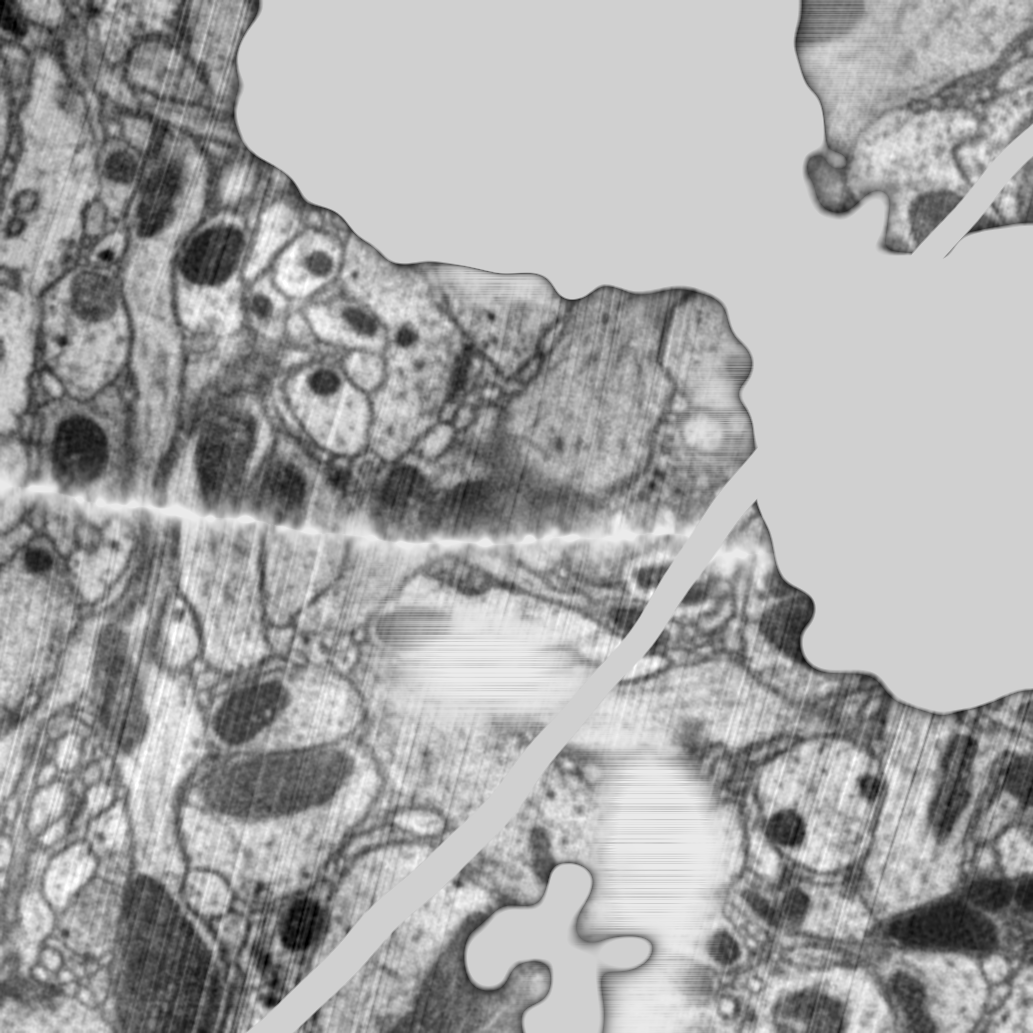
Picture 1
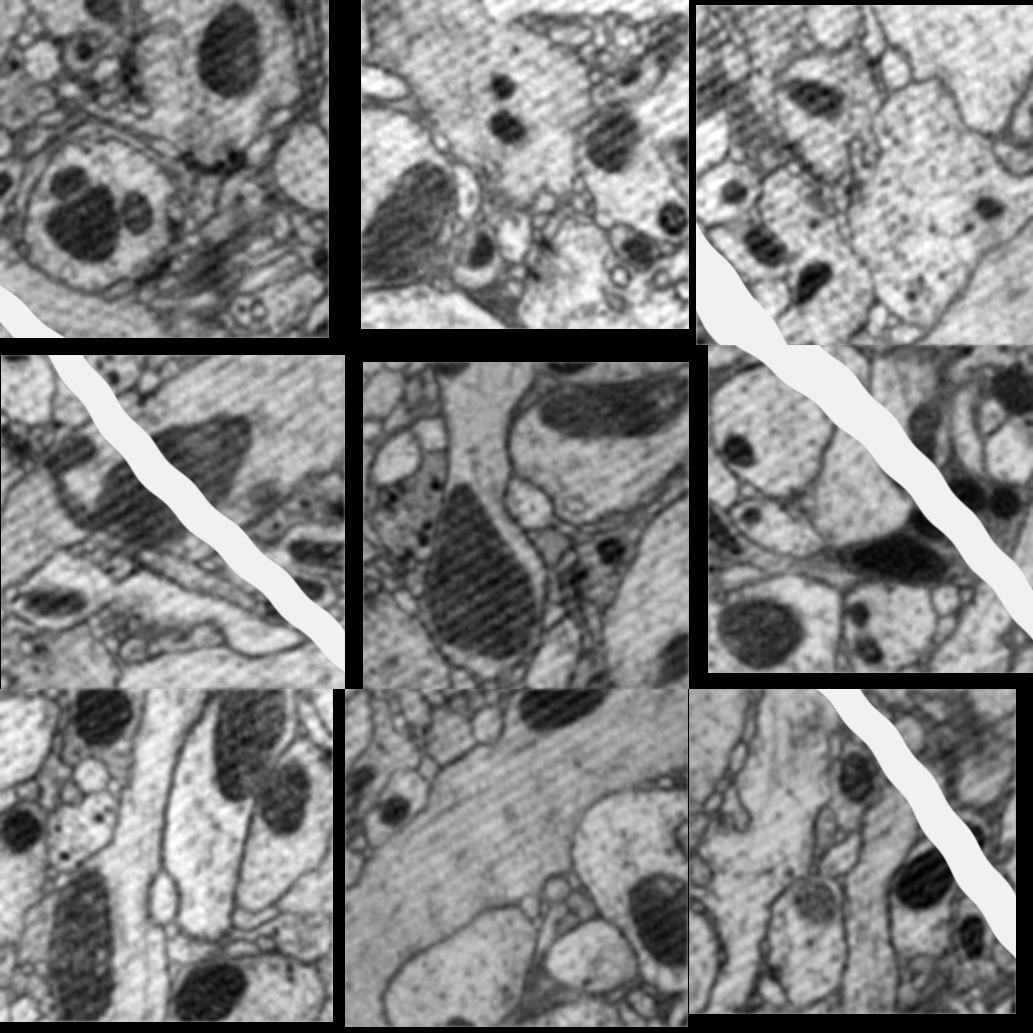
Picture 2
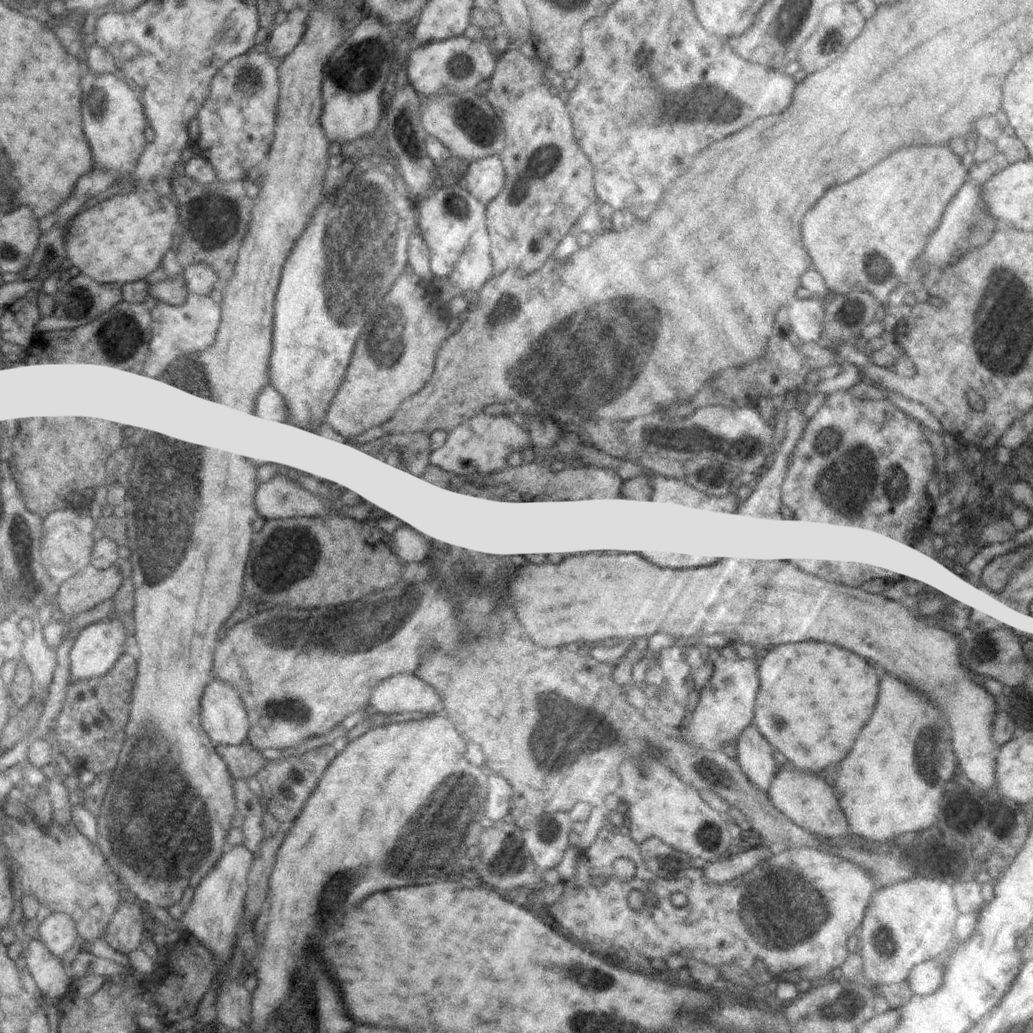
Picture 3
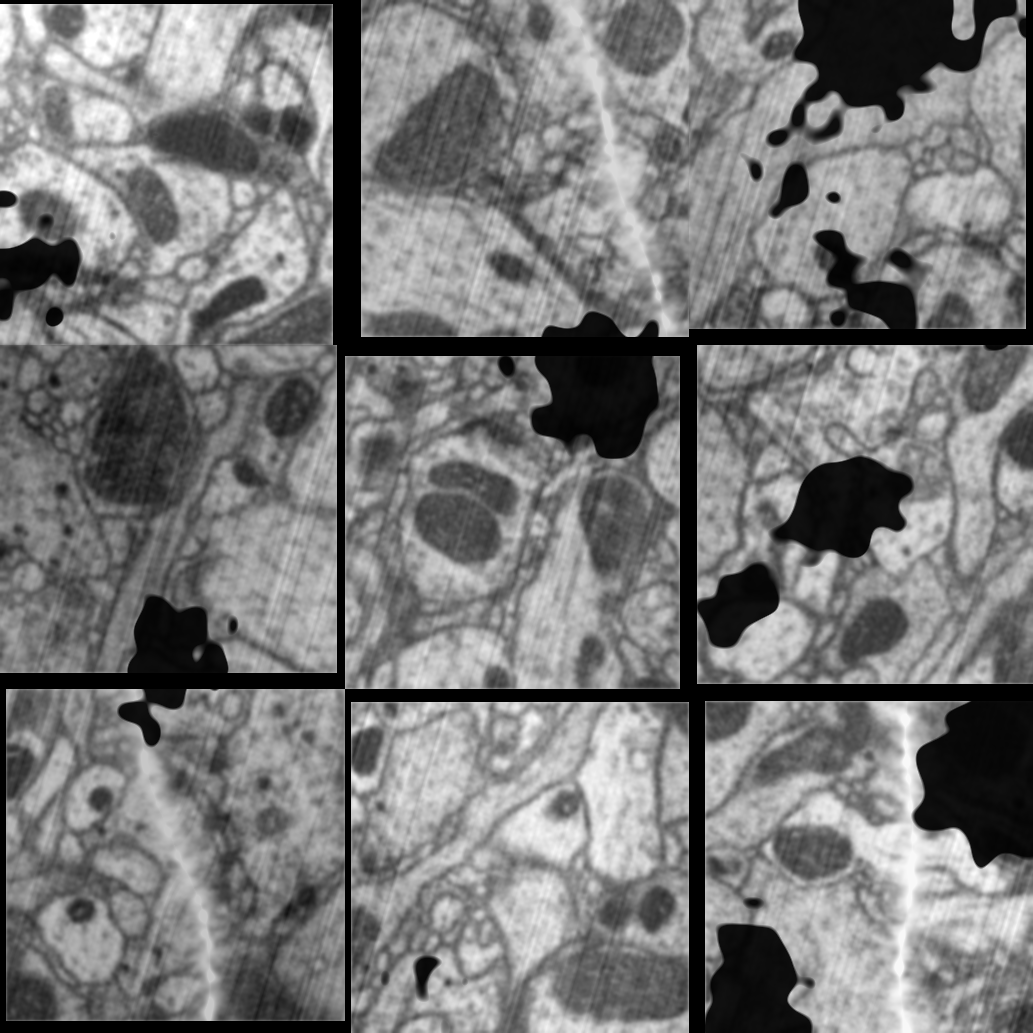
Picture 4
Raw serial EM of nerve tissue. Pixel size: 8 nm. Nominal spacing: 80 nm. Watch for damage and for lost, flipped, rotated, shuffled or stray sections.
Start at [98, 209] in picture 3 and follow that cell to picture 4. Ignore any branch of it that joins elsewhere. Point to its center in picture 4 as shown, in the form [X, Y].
[760, 640]

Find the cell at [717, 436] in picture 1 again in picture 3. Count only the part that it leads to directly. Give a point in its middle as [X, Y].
[806, 316]

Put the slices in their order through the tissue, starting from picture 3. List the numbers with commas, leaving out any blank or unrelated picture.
3, 2, 1, 4

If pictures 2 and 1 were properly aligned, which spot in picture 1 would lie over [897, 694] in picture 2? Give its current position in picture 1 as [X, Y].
[140, 106]

